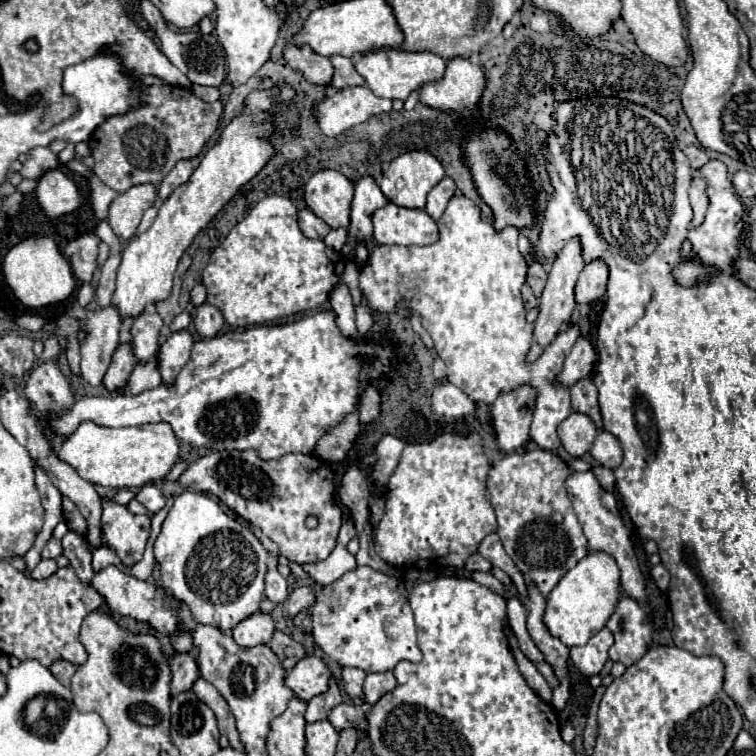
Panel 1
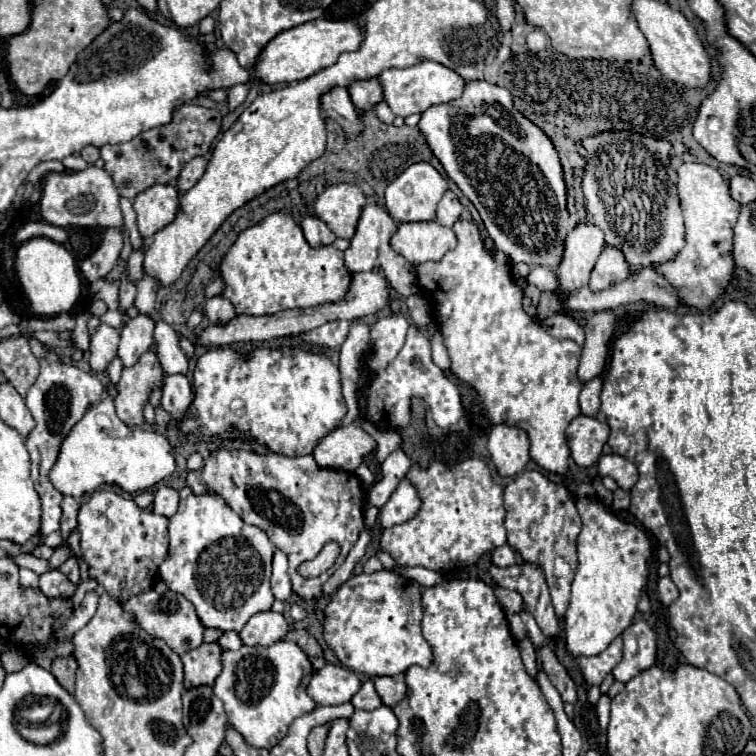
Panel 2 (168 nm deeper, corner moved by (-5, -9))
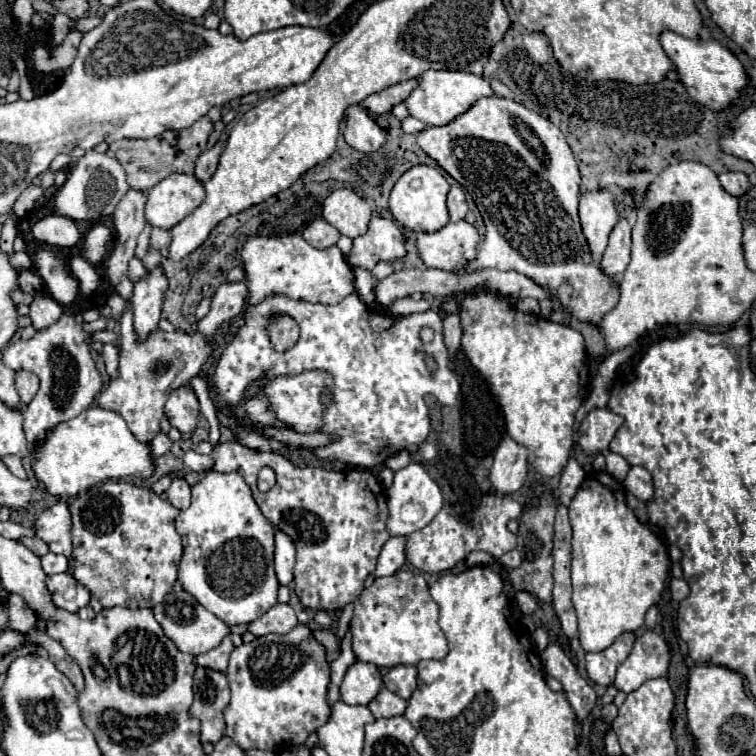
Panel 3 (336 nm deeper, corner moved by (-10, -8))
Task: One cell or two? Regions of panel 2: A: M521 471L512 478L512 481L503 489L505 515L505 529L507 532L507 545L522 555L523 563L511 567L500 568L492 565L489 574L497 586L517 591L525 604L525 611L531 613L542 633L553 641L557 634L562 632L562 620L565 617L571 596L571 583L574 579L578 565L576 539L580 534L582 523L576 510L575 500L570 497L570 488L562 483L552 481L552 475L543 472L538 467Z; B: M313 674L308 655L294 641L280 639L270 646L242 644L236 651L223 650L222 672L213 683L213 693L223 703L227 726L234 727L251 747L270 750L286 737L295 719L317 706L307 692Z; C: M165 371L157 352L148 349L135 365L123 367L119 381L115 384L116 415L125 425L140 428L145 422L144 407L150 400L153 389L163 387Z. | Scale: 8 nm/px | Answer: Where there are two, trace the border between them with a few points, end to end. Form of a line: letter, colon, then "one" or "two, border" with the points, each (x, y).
A: two, border (524, 561), (535, 562), (543, 571), (551, 604), (555, 614), (561, 620)
B: one
C: one

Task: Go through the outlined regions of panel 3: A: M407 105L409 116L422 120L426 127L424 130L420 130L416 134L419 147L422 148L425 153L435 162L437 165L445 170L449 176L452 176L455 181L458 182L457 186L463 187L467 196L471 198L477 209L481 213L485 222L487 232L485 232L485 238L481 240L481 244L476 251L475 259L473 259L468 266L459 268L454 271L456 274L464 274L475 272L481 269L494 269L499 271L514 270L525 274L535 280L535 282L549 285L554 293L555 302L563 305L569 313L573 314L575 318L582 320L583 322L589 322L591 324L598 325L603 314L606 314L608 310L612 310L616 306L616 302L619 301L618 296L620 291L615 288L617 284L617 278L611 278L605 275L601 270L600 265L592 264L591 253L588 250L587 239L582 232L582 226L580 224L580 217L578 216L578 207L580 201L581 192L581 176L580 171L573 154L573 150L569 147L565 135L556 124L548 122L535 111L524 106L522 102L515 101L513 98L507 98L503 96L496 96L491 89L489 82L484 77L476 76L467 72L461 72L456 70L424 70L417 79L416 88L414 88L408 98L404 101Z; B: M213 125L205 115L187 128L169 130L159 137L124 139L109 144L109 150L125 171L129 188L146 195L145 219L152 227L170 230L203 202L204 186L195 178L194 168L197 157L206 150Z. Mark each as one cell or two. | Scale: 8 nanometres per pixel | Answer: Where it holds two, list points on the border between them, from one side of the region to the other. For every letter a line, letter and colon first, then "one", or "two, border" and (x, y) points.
A: two, border (493, 95), (479, 97), (465, 110), (442, 125), (426, 126)
B: two, border (193, 175), (191, 173), (170, 173), (144, 193)

